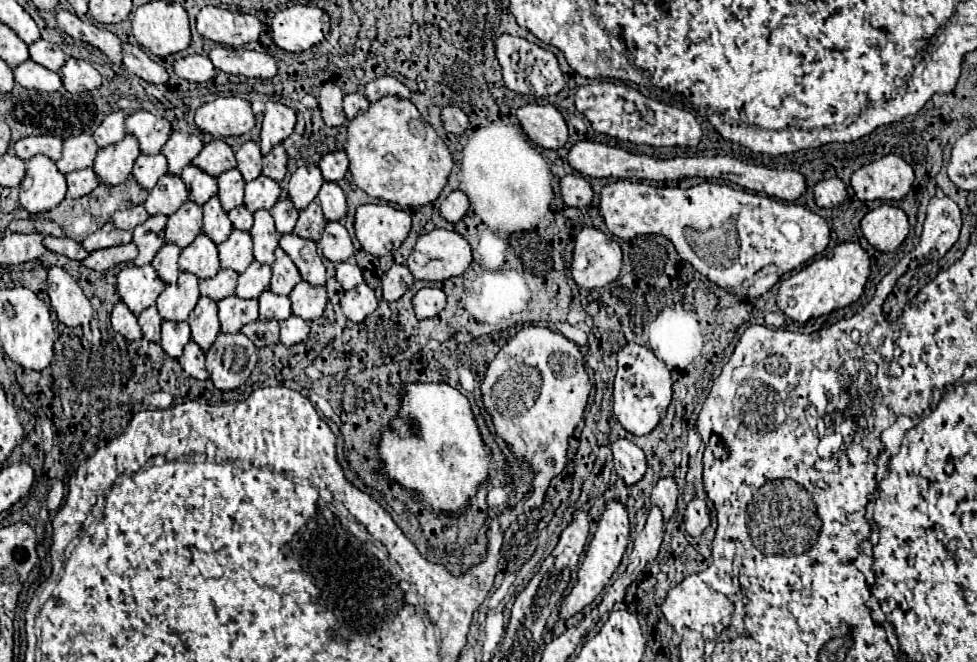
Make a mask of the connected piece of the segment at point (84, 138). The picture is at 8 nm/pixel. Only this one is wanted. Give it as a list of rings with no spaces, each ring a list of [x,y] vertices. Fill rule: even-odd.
[[[80,134],[80,136],[70,136],[64,140],[64,150],[62,158],[56,162],[58,170],[62,174],[82,170],[92,166],[94,158],[98,152],[98,144],[92,134]]]

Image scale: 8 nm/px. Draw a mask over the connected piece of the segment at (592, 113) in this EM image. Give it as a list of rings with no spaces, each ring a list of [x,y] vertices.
[[[592,82],[579,87],[576,92],[576,110],[590,120],[596,132],[634,144],[696,146],[702,138],[702,128],[690,112],[652,100],[638,90],[618,82]]]

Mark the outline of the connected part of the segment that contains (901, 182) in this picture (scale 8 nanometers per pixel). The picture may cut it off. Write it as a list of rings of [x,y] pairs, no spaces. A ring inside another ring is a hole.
[[[886,154],[852,174],[852,190],[858,200],[900,200],[914,182],[914,170],[896,154]]]

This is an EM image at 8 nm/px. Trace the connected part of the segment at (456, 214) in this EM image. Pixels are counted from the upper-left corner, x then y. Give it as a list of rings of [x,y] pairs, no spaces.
[[[452,192],[440,206],[440,214],[442,218],[446,218],[448,222],[456,224],[466,212],[468,212],[468,206],[470,206],[470,200],[464,192]]]

